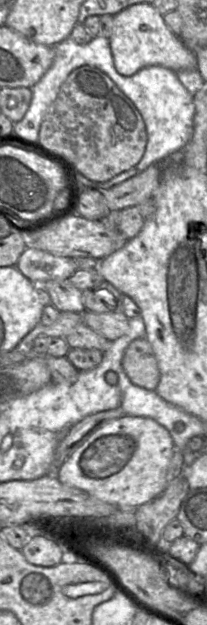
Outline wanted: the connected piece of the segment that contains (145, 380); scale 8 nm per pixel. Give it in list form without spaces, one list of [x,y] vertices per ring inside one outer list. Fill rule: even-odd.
[[[146,338],[135,339],[129,344],[122,359],[122,367],[134,385],[156,390],[160,372],[153,349]]]

